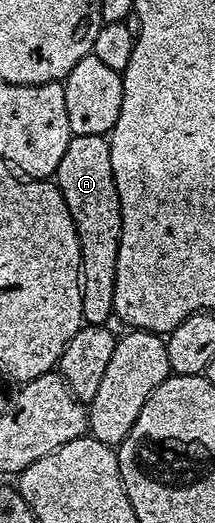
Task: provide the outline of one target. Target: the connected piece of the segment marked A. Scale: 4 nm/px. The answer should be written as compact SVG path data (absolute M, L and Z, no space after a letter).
M104 135L73 136L58 166L56 185L72 213L82 250L82 318L90 325L109 324L114 315L116 261L122 232L122 210L112 177L109 138Z

